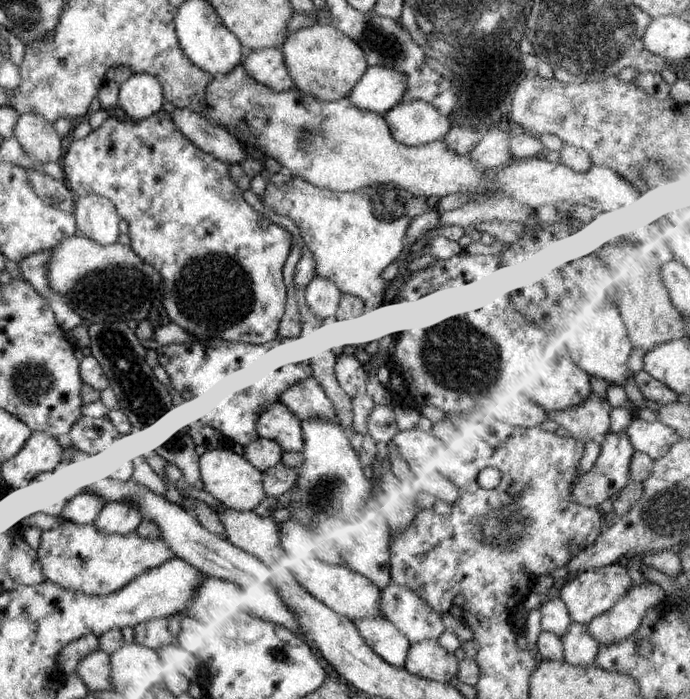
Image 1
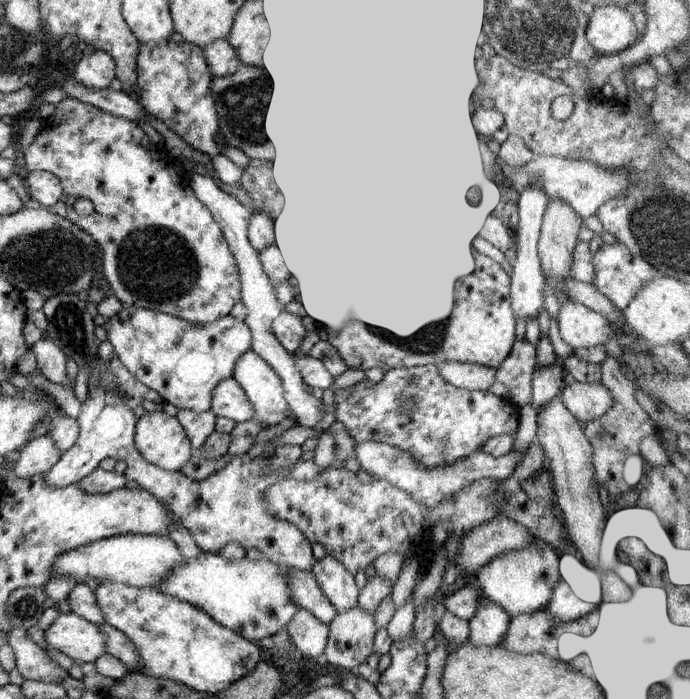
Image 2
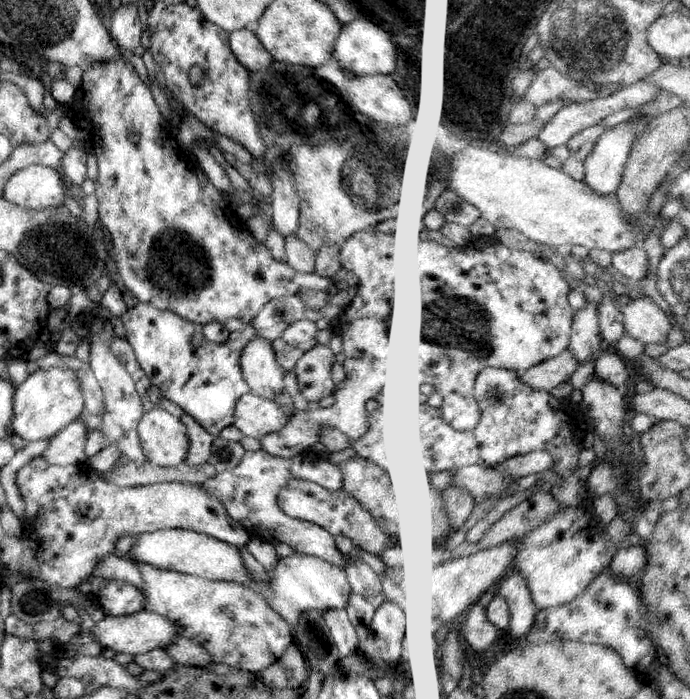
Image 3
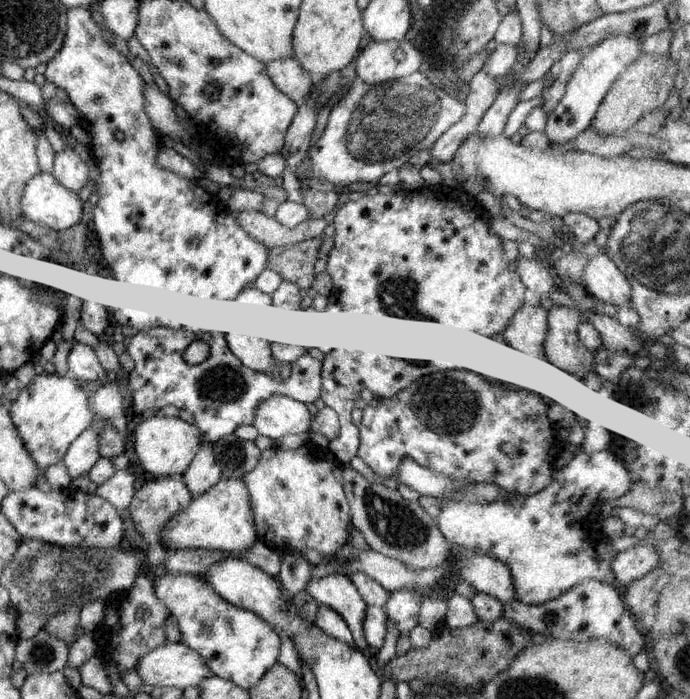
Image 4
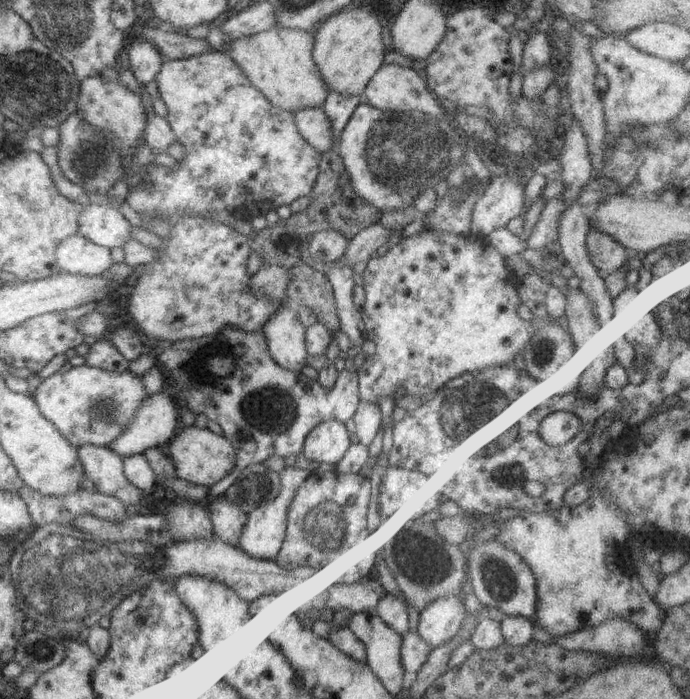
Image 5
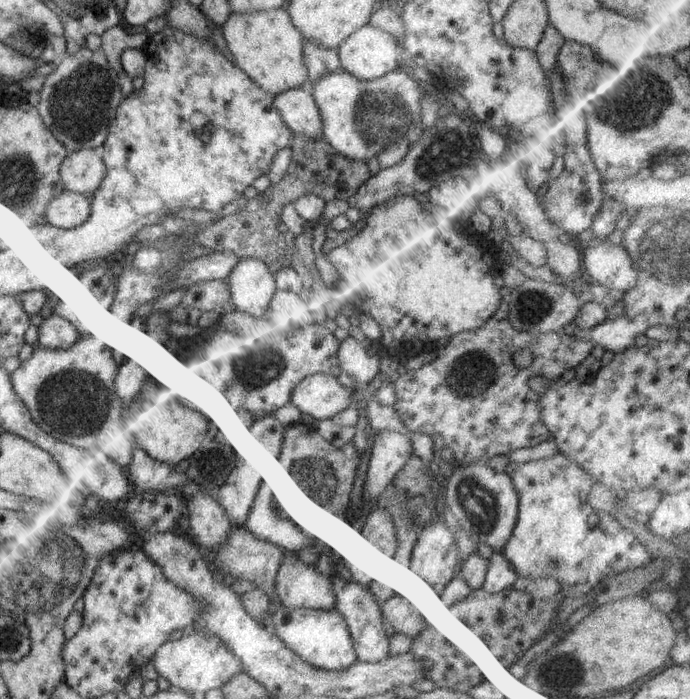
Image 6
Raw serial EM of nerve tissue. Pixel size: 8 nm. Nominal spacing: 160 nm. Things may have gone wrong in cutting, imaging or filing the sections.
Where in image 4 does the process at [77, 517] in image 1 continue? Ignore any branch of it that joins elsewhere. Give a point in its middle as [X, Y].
[84, 454]

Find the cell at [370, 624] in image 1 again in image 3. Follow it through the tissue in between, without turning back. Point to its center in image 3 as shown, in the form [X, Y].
[344, 634]

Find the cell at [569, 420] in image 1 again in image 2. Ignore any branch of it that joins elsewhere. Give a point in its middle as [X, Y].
[516, 372]

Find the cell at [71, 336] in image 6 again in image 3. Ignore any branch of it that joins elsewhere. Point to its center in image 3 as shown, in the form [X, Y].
[123, 411]

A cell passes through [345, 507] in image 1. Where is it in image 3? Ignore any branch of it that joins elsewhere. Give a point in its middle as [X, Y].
[266, 379]

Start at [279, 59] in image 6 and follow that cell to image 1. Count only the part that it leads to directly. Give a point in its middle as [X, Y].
[255, 6]

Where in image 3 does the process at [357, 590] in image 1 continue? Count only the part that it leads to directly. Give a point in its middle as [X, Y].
[361, 614]

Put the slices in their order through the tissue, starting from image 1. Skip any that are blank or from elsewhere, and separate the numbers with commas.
1, 2, 3, 4, 5, 6

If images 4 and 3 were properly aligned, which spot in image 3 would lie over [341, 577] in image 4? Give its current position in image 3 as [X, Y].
[340, 573]

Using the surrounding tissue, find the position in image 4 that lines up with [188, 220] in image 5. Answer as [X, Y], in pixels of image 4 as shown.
[166, 179]

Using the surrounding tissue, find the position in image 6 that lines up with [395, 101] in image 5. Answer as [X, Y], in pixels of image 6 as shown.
[375, 68]

